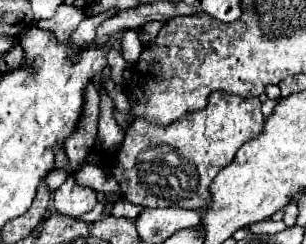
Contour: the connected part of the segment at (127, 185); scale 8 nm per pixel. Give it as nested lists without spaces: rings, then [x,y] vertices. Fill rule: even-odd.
[[[214,92],[204,110],[190,112],[172,122],[170,126],[156,126],[142,118],[134,120],[134,124],[126,132],[122,146],[114,156],[112,166],[112,176],[120,184],[124,200],[144,208],[206,208],[206,204],[212,200],[208,188],[216,174],[234,160],[234,154],[246,140],[260,134],[264,122],[260,106],[262,102],[258,98],[240,98],[226,92]]]

